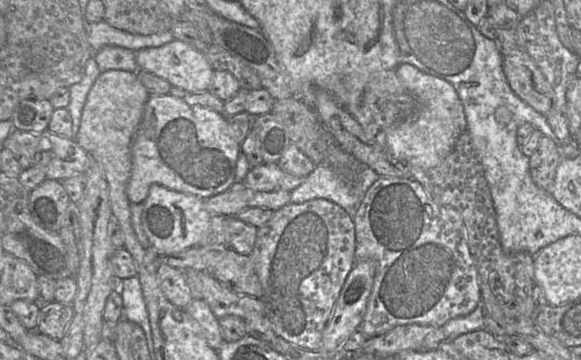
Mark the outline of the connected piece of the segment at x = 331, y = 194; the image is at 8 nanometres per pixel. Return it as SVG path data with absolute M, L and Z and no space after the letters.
M329 166L316 168L303 182L290 192L291 203L304 203L313 199L329 200L354 217L365 191L358 184L343 181Z

